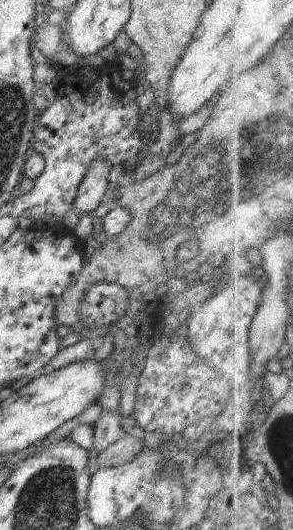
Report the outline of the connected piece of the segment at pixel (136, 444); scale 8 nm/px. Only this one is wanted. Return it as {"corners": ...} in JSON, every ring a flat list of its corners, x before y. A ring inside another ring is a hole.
{"corners":[[129,432,103,450,96,458,99,469,117,467,134,460,134,457,145,448,143,439,135,438]]}

